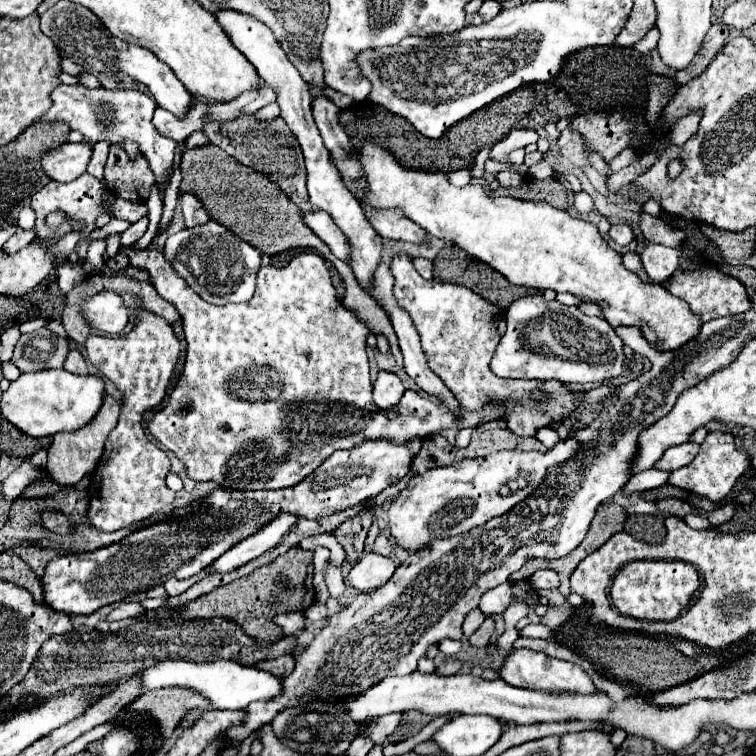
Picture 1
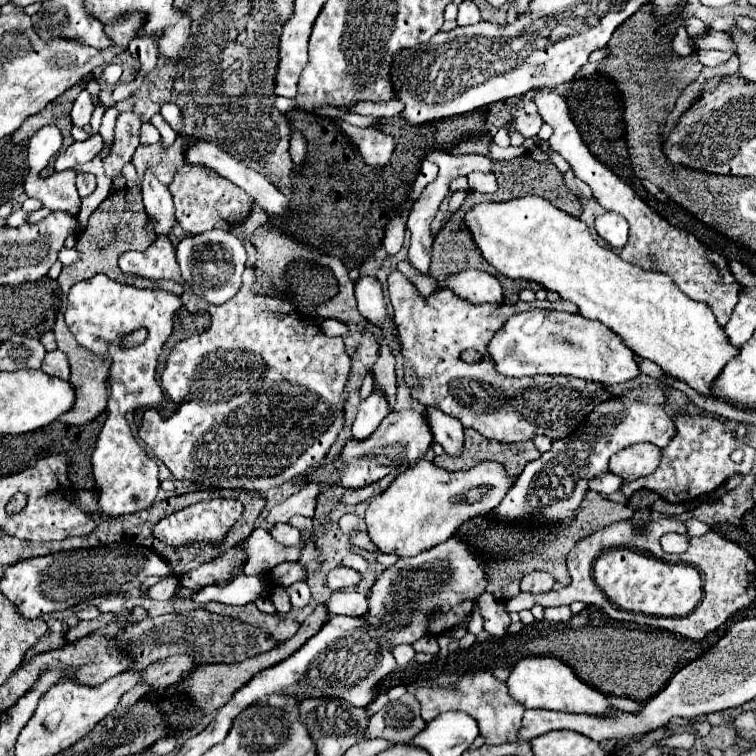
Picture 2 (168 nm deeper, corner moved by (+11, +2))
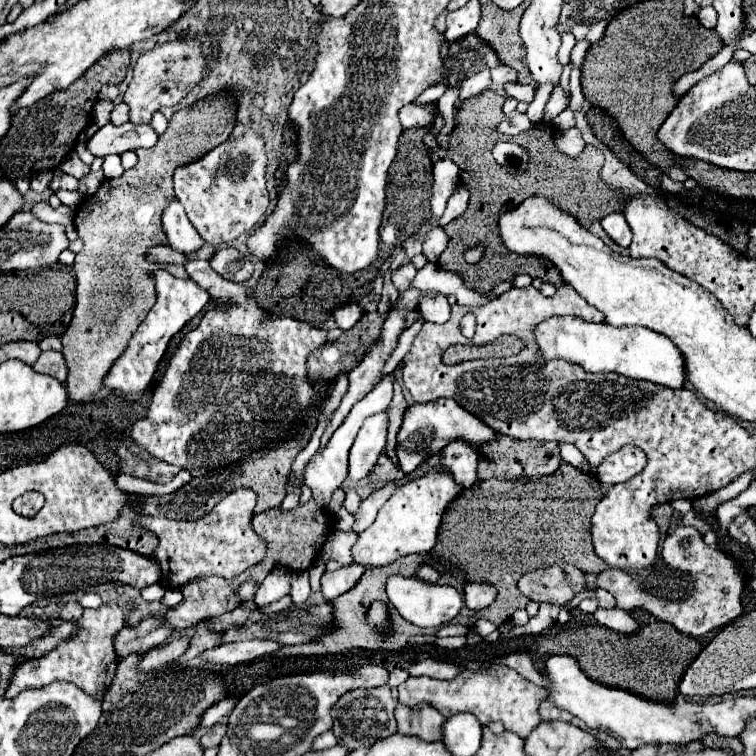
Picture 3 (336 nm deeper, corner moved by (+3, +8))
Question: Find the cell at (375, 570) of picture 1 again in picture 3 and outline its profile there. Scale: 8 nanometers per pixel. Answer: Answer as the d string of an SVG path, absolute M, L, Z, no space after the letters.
M358 563L348 565L348 567L340 567L340 569L332 571L332 573L326 571L326 573L322 575L322 579L320 579L324 597L326 597L328 601L332 601L332 599L336 599L338 595L350 591L350 589L358 583L358 579L362 577L364 571L366 571L366 569L364 569L362 565L358 565Z

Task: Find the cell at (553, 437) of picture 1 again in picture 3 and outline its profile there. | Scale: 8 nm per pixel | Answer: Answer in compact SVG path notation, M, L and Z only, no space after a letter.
M558 443L558 449L560 449L560 457L564 463L570 463L578 469L584 469L588 471L588 463L584 459L584 455L574 447L574 445L568 445L568 443Z

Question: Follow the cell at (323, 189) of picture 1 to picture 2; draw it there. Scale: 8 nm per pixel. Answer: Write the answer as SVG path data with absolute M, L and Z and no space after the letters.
M294 133L292 135L292 141L290 141L290 155L292 155L292 161L294 165L302 165L304 163L304 157L306 157L306 143L302 139L300 133Z

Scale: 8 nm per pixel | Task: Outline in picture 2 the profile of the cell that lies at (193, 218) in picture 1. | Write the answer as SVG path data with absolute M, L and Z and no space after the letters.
M184 163L176 171L168 189L174 197L176 219L178 219L180 227L190 231L192 235L198 235L198 233L204 233L210 229L232 231L234 227L246 223L256 207L256 203L252 201L252 197L248 197L248 193L244 193L244 189L232 185L232 181L220 177L216 171L208 169L206 165Z

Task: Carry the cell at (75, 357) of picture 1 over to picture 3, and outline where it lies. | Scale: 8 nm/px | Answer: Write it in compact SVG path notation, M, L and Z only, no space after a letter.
M44 351L38 361L32 365L38 373L46 373L52 375L60 381L66 381L68 377L68 367L66 367L66 359L60 351Z

